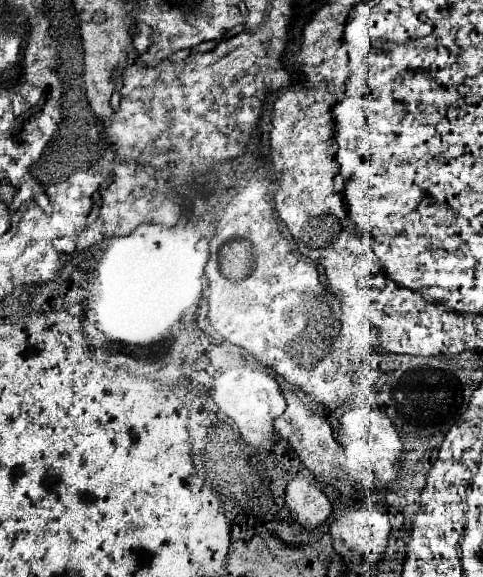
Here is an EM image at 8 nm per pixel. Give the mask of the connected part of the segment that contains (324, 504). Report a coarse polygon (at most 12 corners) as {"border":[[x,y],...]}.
{"border":[[308,473],[286,487],[294,519],[316,529],[332,515],[328,497]]}

